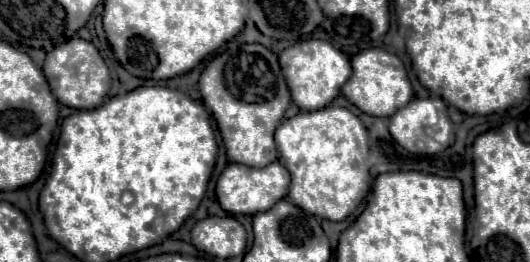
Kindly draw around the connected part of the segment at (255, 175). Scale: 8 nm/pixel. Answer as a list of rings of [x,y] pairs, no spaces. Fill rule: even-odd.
[[[272,162],[266,168],[250,168],[244,164],[228,164],[218,178],[216,198],[228,214],[258,214],[270,210],[278,200],[288,194],[290,174],[280,162]]]

